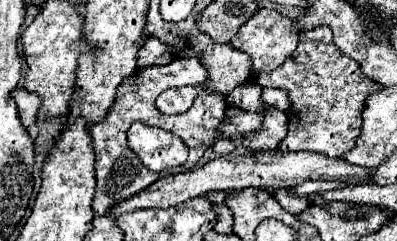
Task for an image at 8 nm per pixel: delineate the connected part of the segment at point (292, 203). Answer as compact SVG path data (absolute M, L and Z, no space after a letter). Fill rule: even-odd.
M281 188L281 190L277 190L275 192L275 200L287 210L287 212L291 212L291 214L301 214L307 206L309 206L309 200L307 200L307 196L291 196L291 194L287 194L287 190L285 188Z

